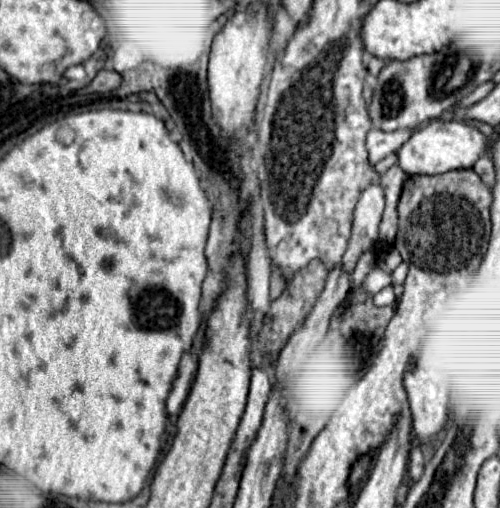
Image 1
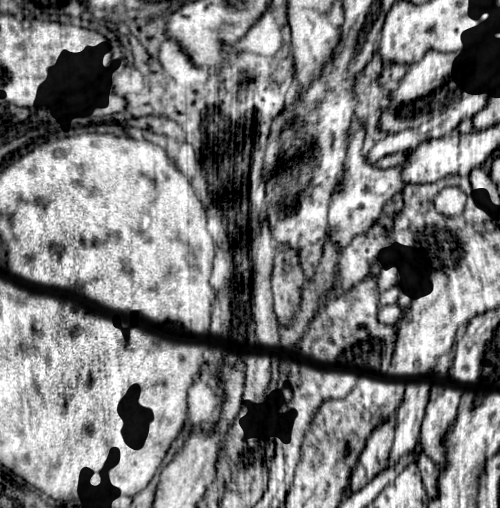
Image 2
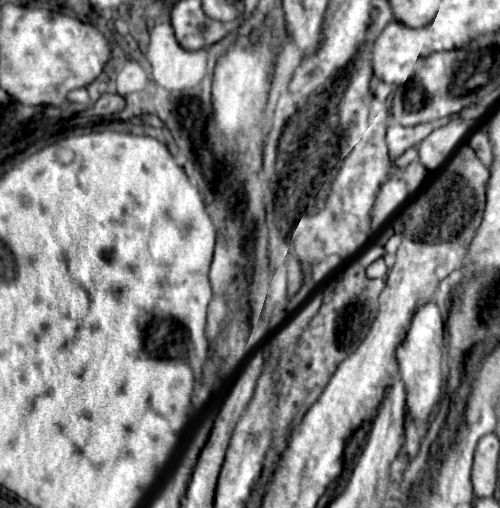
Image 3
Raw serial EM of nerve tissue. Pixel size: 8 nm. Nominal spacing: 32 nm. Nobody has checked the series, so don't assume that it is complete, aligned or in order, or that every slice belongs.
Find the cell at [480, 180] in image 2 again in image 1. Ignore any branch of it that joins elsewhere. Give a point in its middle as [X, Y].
[484, 168]

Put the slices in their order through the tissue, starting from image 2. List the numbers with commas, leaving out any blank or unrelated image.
2, 3, 1

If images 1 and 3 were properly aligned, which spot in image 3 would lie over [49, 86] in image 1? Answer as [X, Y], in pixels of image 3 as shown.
[51, 108]

